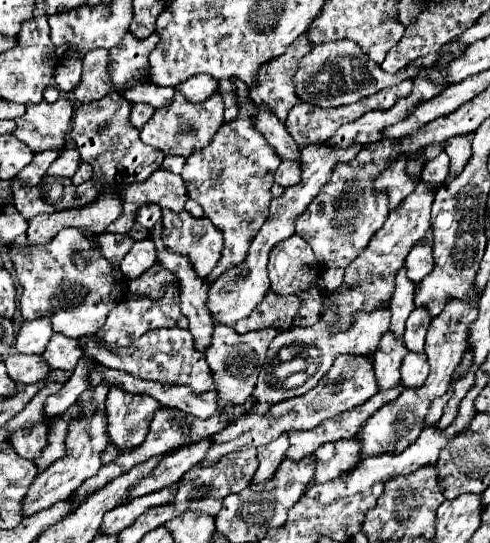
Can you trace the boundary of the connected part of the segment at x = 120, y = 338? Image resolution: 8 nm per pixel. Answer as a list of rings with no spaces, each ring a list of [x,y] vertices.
[[[166,291],[166,295],[162,299],[158,299],[158,303],[154,303],[154,299],[134,299],[134,297],[120,301],[114,307],[114,311],[110,311],[104,327],[98,329],[96,335],[102,339],[102,343],[100,343],[102,347],[110,347],[110,351],[118,351],[118,347],[128,347],[134,339],[138,339],[146,331],[158,329],[158,327],[188,329],[188,319],[182,315],[182,311],[178,307],[176,291]]]

